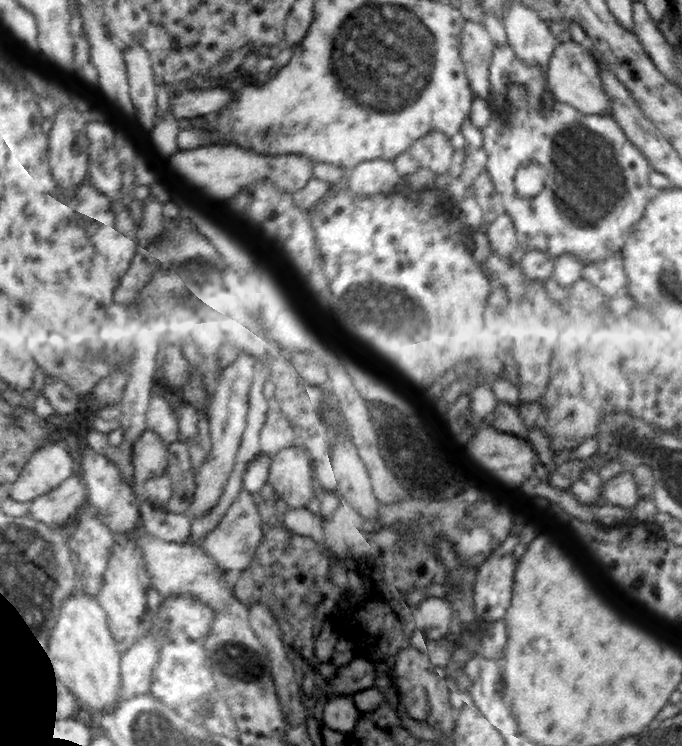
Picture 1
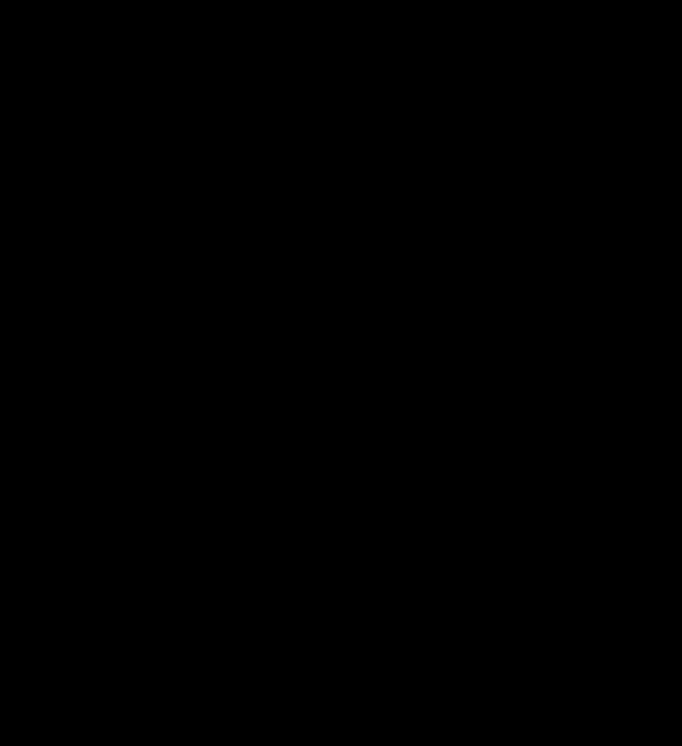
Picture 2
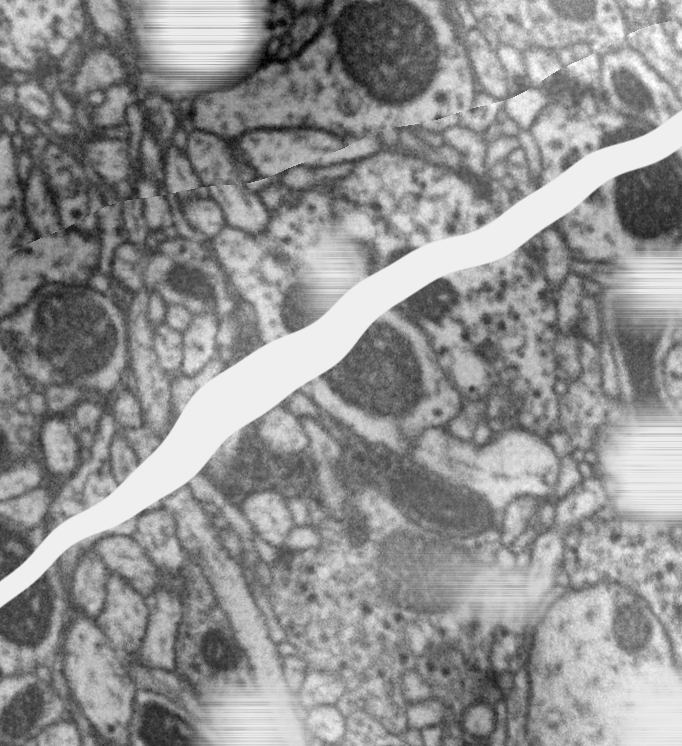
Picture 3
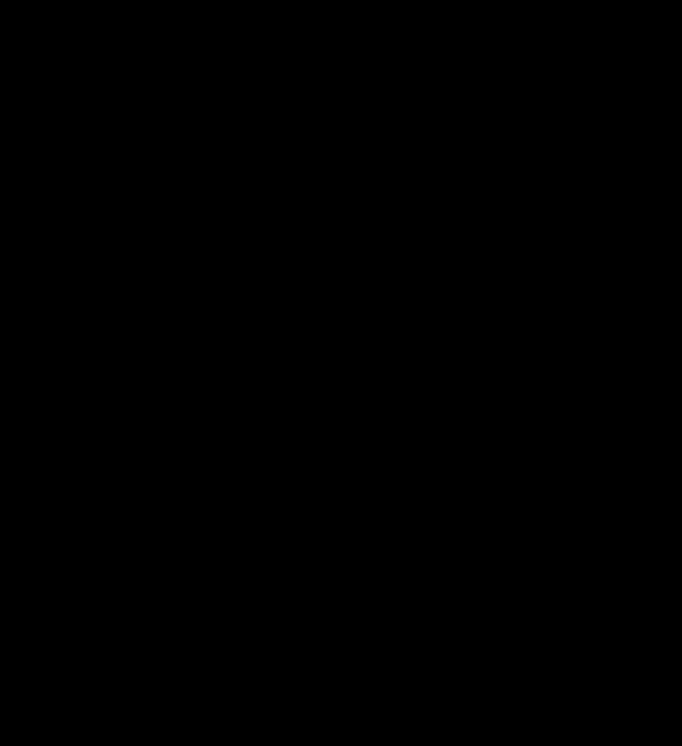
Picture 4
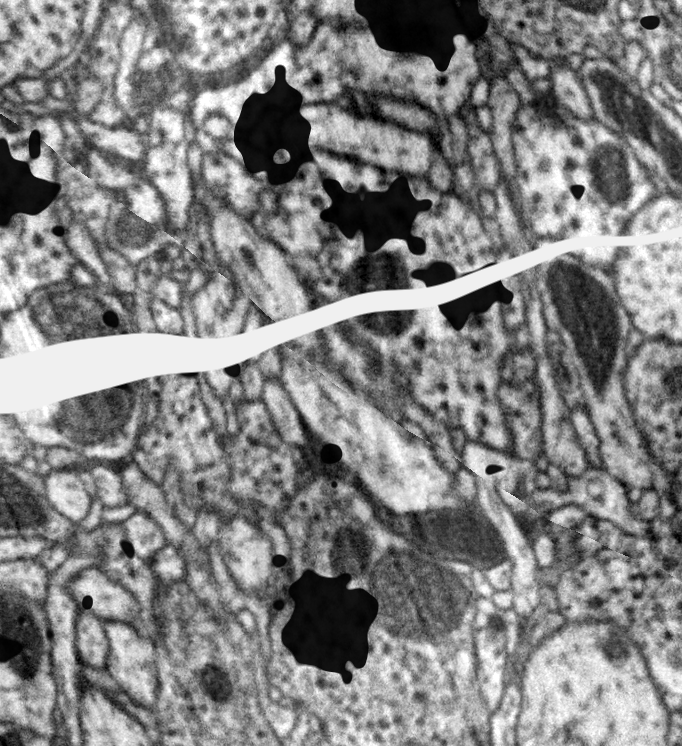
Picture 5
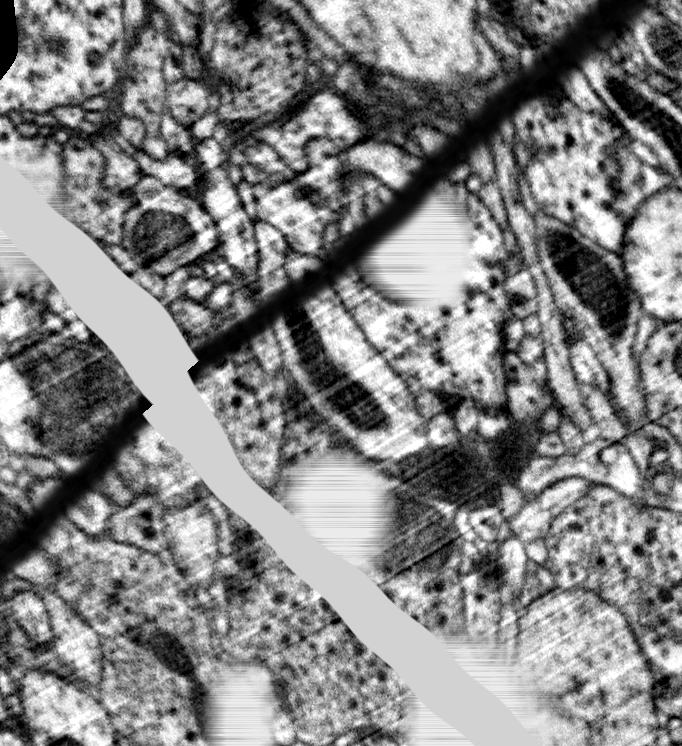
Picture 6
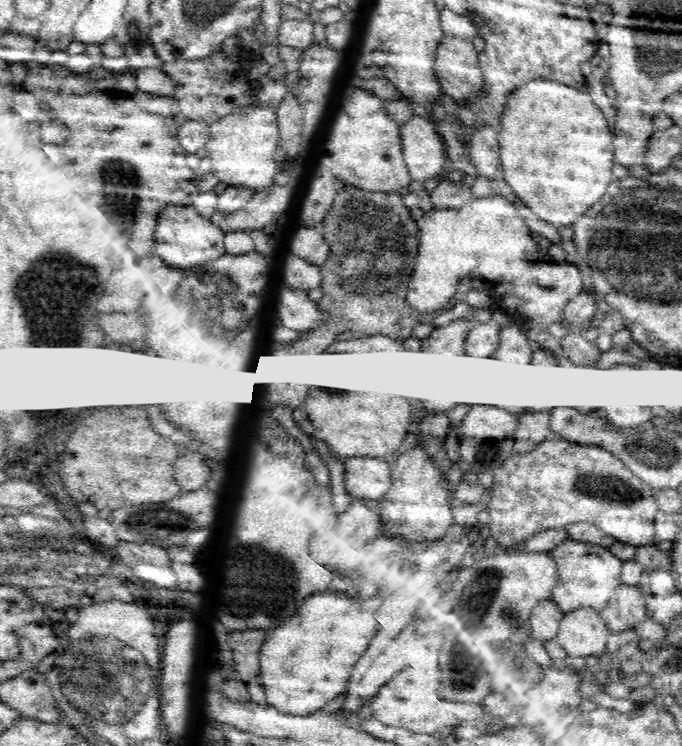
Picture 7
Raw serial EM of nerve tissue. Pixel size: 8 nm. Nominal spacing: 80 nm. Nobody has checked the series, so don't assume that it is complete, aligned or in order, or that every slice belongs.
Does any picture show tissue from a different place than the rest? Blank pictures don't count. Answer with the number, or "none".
7

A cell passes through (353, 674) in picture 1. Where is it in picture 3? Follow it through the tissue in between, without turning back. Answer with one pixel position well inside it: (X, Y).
(321, 688)

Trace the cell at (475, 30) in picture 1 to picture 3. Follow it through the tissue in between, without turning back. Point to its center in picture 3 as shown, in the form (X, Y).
(487, 68)

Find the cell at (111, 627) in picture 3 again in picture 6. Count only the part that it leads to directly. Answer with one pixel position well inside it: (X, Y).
(77, 646)

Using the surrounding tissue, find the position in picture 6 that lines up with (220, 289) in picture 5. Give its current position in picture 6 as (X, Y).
(257, 290)

